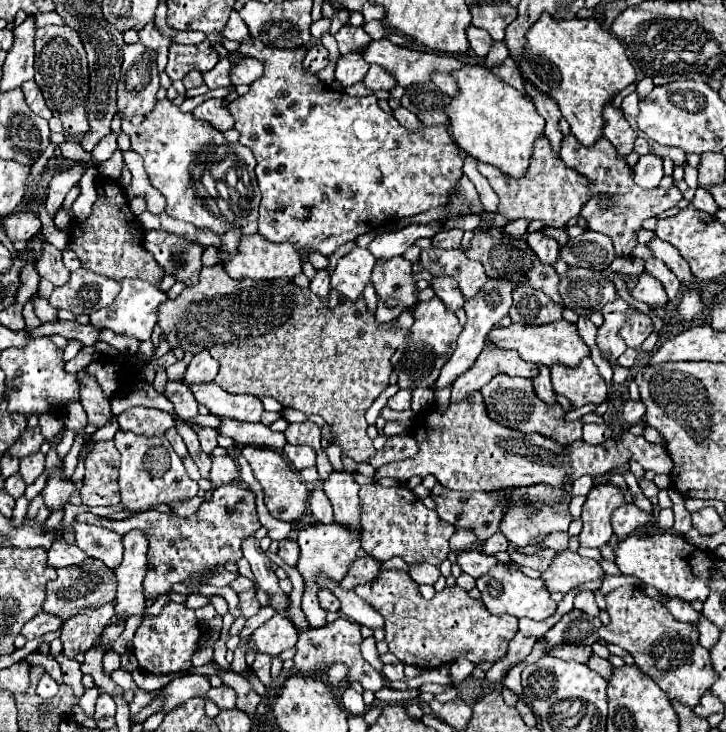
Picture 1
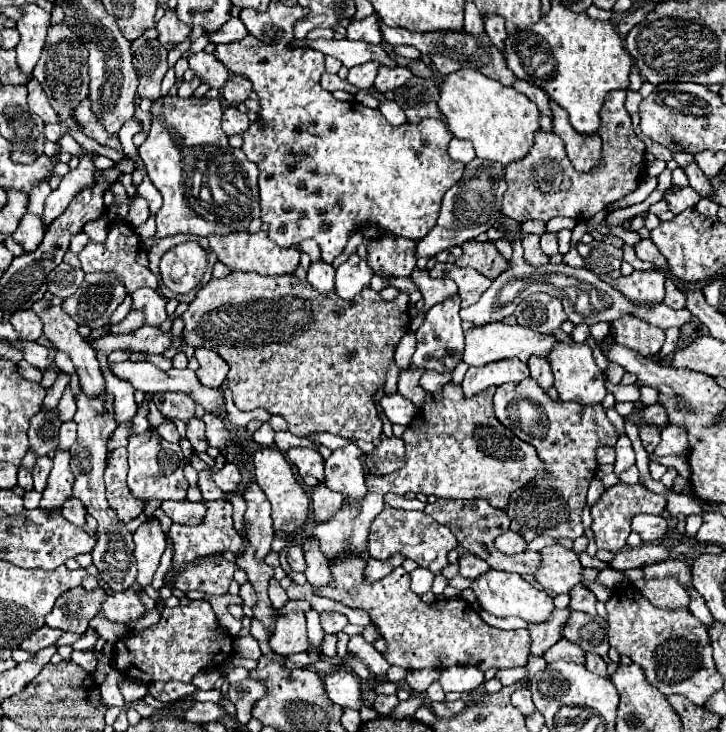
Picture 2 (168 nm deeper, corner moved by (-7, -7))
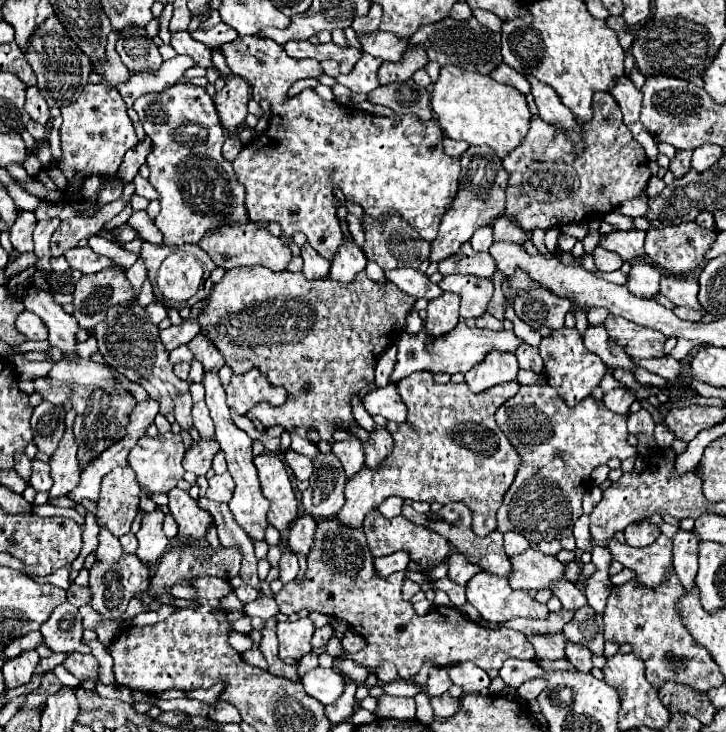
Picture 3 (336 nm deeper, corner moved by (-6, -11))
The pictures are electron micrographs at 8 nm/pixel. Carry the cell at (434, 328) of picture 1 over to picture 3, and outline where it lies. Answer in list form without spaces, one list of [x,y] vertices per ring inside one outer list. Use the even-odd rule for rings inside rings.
[[[443,293],[439,299],[427,305],[427,335],[429,339],[439,339],[451,333],[459,323],[459,295]]]

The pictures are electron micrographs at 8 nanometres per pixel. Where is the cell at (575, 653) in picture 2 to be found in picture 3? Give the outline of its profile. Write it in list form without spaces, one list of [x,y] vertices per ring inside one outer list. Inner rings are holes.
[[[563,633],[559,635],[531,635],[527,637],[529,643],[537,651],[537,659],[547,659],[547,661],[557,661],[557,659],[567,659],[565,657],[565,645],[567,639]]]

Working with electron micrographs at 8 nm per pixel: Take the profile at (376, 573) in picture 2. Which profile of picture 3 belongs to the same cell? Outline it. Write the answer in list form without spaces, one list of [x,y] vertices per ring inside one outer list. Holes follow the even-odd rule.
[[[399,551],[399,553],[391,553],[387,557],[379,557],[373,563],[375,563],[375,571],[377,571],[379,577],[389,577],[395,571],[405,571],[407,569],[409,555],[405,551]]]

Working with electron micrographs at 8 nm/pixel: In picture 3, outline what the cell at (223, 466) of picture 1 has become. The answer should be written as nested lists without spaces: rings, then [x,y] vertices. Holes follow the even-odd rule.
[[[229,473],[223,475],[213,475],[209,479],[209,489],[207,489],[207,497],[213,501],[221,501],[221,503],[229,503],[231,495],[233,495],[235,483],[231,479]]]

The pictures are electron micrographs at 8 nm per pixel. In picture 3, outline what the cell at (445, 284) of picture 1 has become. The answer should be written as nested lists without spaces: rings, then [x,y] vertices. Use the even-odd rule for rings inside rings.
[[[399,267],[399,269],[389,271],[389,273],[385,273],[385,275],[387,275],[387,279],[391,279],[399,289],[403,289],[405,293],[409,293],[409,295],[415,297],[415,299],[423,297],[423,299],[431,301],[431,299],[437,299],[437,297],[443,295],[441,287],[439,287],[437,283],[431,283],[431,281],[429,281],[421,271],[417,271],[417,269]]]

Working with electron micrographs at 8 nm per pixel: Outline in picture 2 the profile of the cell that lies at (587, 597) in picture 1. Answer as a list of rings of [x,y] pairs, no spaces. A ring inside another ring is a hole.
[[[576,585],[576,587],[570,591],[570,609],[596,615],[596,597],[594,597],[594,593],[590,593],[590,591],[588,591],[586,587],[582,587],[582,585]]]

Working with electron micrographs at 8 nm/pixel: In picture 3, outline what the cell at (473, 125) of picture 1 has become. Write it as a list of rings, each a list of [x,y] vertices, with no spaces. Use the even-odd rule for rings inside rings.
[[[443,67],[431,93],[431,107],[447,137],[463,139],[469,145],[489,145],[501,159],[509,155],[527,135],[531,113],[517,89],[497,83],[479,73]]]

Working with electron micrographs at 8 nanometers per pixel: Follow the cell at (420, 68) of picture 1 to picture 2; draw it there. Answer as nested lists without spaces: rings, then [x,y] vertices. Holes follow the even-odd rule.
[[[304,39],[306,47],[316,49],[324,55],[332,55],[336,57],[346,69],[362,65],[366,61],[378,61],[380,65],[386,67],[396,67],[396,63],[384,53],[384,49],[380,45],[370,45],[370,43],[360,43],[360,41],[352,41],[352,39]]]

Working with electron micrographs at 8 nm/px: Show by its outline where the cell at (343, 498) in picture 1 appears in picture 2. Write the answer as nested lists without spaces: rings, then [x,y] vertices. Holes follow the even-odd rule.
[[[356,443],[332,451],[326,459],[326,485],[346,499],[362,499],[366,495],[362,455],[364,453]]]

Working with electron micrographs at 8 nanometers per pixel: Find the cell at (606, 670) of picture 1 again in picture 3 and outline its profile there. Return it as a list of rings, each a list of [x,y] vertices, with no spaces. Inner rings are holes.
[[[567,643],[567,659],[573,663],[573,667],[577,671],[583,673],[591,673],[593,663],[591,663],[591,651],[587,651],[587,647],[577,645],[577,643]]]

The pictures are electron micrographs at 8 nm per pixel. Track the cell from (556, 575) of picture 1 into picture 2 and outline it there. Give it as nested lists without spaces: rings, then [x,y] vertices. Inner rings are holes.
[[[548,545],[540,551],[540,567],[534,579],[554,593],[570,593],[570,589],[580,583],[582,565],[572,549],[562,545]]]

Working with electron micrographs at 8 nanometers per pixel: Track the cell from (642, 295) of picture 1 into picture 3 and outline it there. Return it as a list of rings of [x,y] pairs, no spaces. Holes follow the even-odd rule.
[[[635,263],[631,267],[631,273],[627,275],[627,289],[637,297],[651,299],[653,295],[659,293],[659,281],[661,281],[661,271],[655,265]]]

